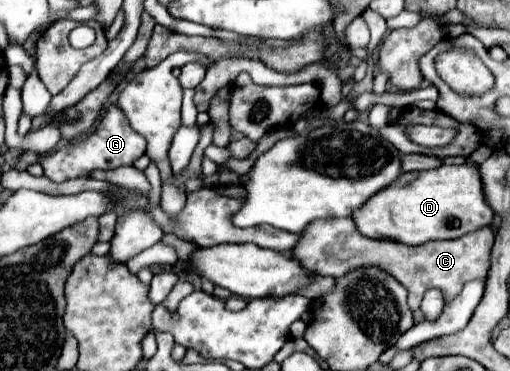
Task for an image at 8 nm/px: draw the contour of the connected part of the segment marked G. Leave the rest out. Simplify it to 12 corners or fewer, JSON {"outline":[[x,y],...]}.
{"outline":[[113,103],[97,129],[41,157],[51,181],[133,165],[145,139]]}

